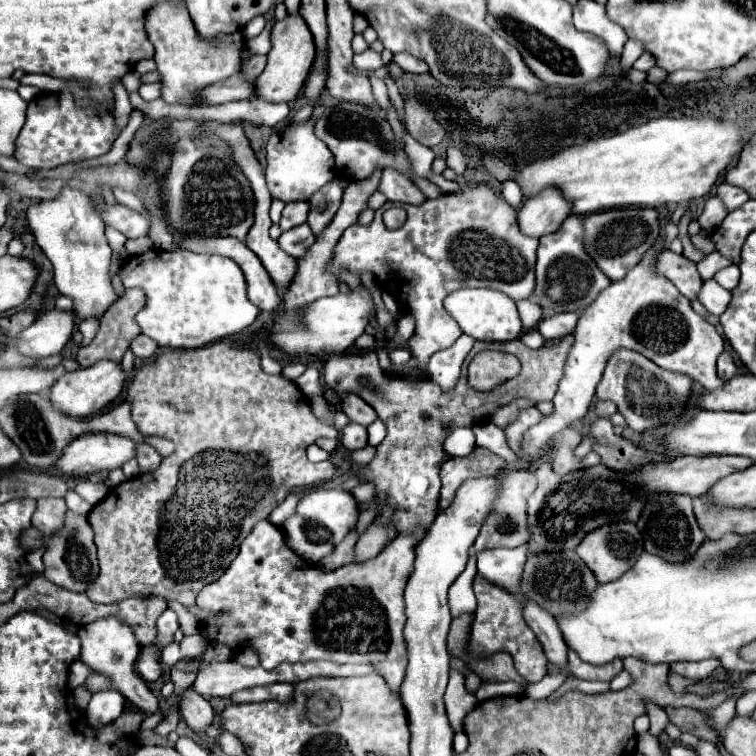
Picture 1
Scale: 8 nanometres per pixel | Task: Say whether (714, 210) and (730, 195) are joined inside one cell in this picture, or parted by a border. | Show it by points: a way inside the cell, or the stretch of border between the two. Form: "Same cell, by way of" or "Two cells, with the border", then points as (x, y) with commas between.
Two cells, with the border (715, 196), (717, 199), (721, 200), (721, 203), (726, 207), (726, 210), (729, 213)

